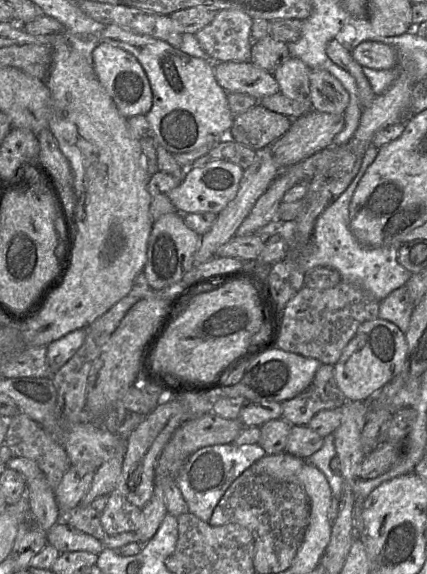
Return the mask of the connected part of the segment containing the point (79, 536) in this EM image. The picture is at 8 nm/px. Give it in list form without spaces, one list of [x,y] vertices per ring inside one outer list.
[[[62,521],[57,522],[51,527],[48,531],[47,541],[60,554],[64,552],[84,551],[98,556],[103,550],[101,540],[74,530]]]

